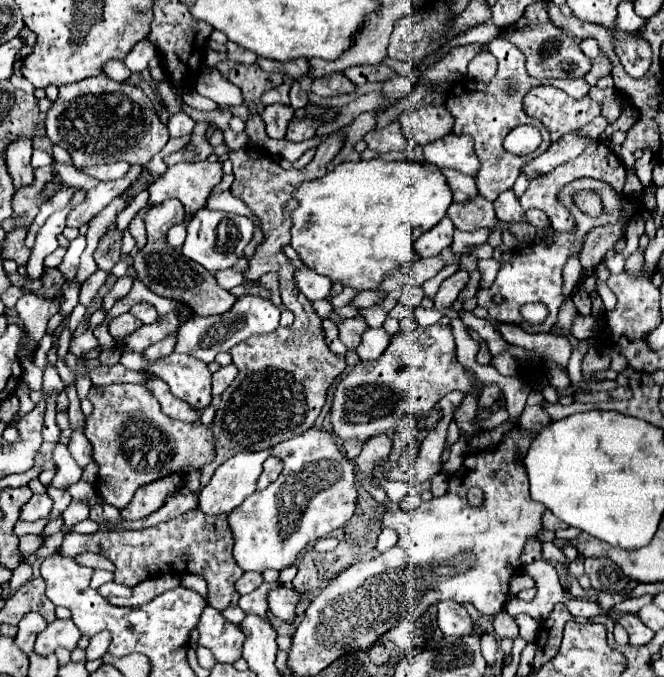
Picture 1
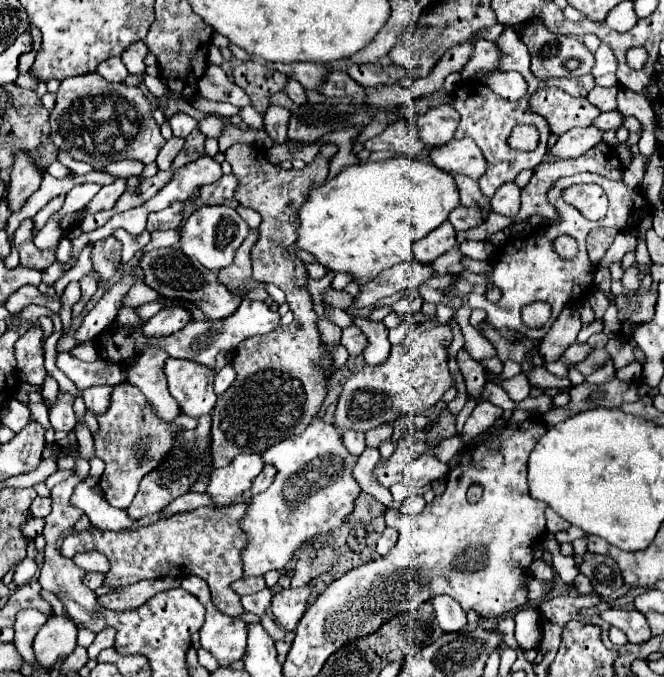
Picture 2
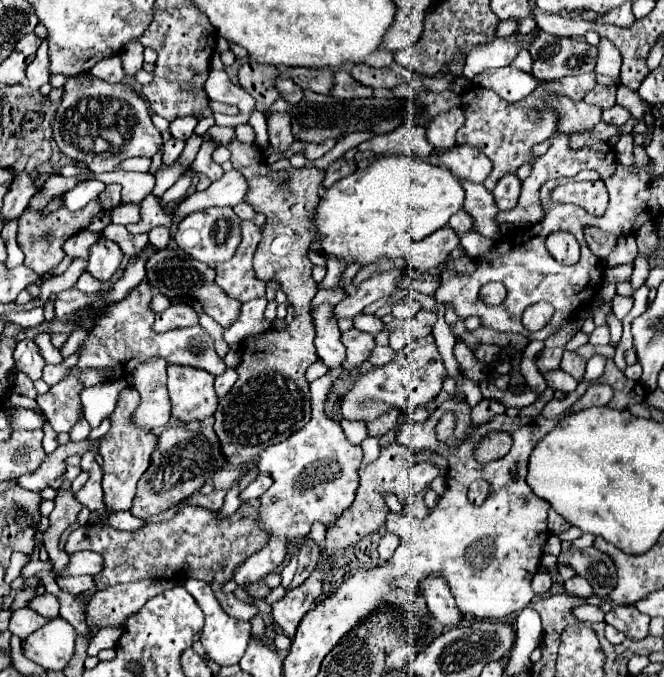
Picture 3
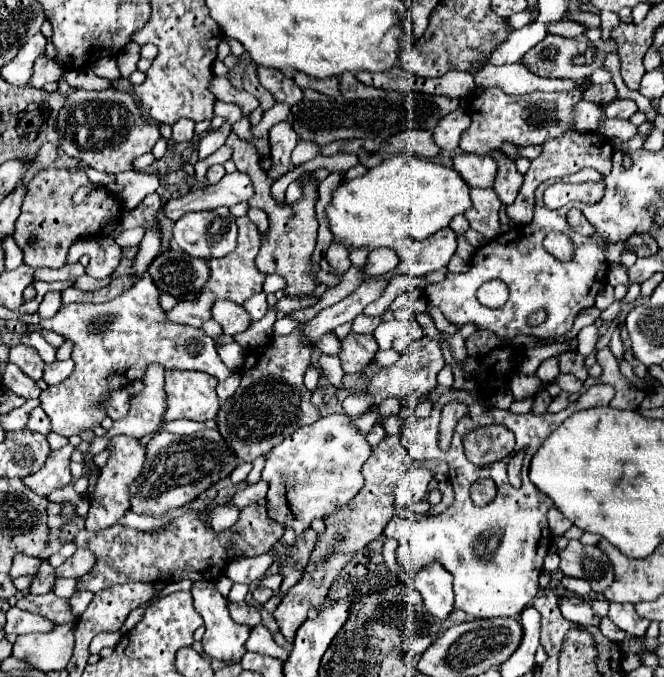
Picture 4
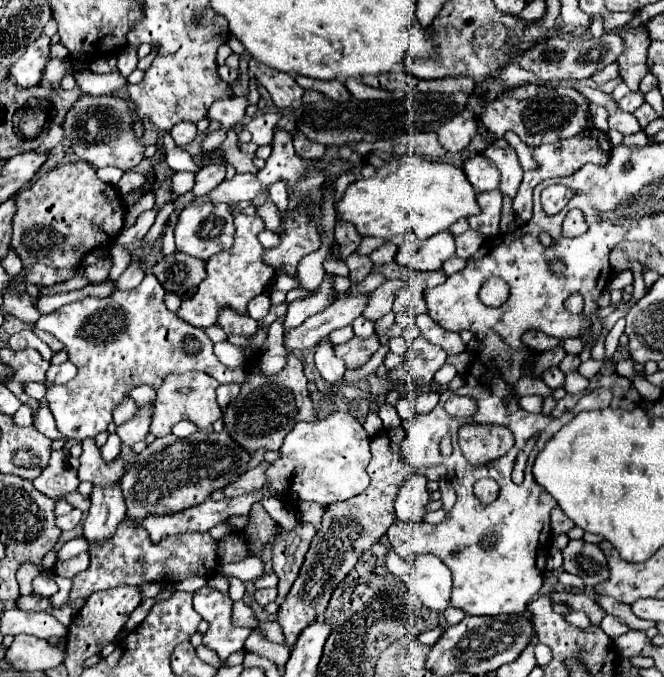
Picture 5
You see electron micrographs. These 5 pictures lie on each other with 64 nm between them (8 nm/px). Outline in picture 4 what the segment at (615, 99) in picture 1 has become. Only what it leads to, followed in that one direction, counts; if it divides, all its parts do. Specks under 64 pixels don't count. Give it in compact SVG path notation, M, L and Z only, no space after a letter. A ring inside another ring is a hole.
M612 82L606 84L600 84L600 86L590 86L586 92L584 92L584 98L588 102L596 102L600 106L604 104L610 104L616 100L616 86Z

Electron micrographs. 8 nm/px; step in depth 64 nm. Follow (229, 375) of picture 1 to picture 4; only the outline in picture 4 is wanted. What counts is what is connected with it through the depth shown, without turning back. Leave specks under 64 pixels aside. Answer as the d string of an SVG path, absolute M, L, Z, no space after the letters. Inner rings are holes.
M234 372L232 376L228 376L228 380L218 382L218 386L216 386L218 398L220 398L220 400L228 400L228 398L236 392L238 384L240 384L240 374L238 374L238 372Z

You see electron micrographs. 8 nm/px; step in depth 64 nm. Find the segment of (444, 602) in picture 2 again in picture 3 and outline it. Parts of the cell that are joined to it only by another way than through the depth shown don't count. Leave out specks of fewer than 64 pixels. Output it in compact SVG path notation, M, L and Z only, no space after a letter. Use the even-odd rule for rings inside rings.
M436 574L424 578L422 592L428 602L428 610L442 626L458 626L462 622L462 612L458 610L454 596L448 592L448 586Z

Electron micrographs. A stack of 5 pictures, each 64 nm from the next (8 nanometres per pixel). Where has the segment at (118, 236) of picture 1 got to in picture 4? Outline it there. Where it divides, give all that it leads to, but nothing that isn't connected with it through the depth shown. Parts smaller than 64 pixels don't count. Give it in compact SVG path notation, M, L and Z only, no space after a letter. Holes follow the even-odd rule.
M98 238L94 241L81 240L74 243L68 252L67 264L78 262L80 256L90 256L86 274L92 278L108 278L122 258L122 248L112 238Z

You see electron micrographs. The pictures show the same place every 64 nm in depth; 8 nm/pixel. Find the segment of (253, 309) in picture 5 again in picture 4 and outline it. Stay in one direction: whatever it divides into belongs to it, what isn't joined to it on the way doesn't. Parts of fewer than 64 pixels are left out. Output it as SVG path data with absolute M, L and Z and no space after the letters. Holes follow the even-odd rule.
M260 292L260 294L252 296L252 300L246 300L246 302L244 302L244 308L250 312L250 316L252 316L252 320L254 320L254 322L256 322L256 320L260 320L260 318L266 314L266 310L268 310L266 294L264 294L264 292Z

